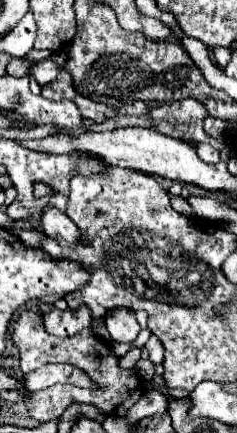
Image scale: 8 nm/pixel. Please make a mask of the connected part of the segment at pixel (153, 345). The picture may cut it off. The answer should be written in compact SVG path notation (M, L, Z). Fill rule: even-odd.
M152 334L150 336L150 340L146 342L146 348L148 348L148 352L150 352L150 360L154 362L154 364L160 364L162 362L162 354L164 354L164 346L162 346L162 342L158 340L158 338Z

